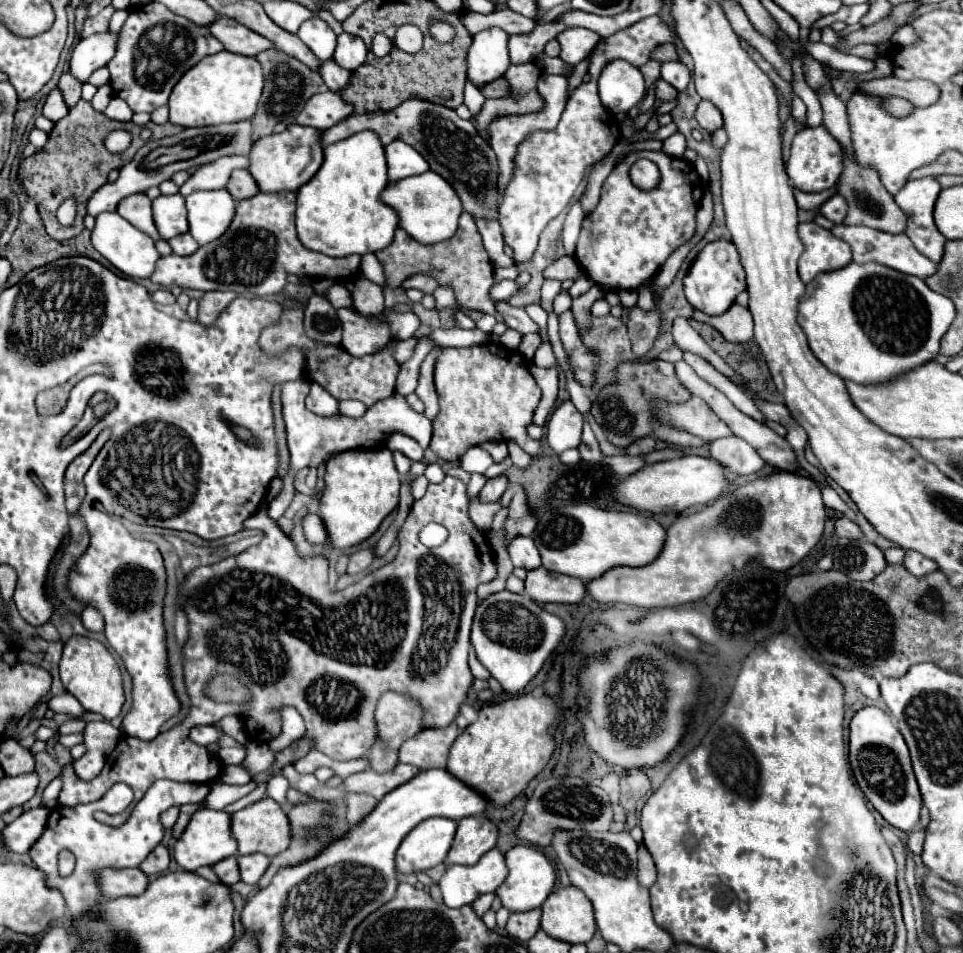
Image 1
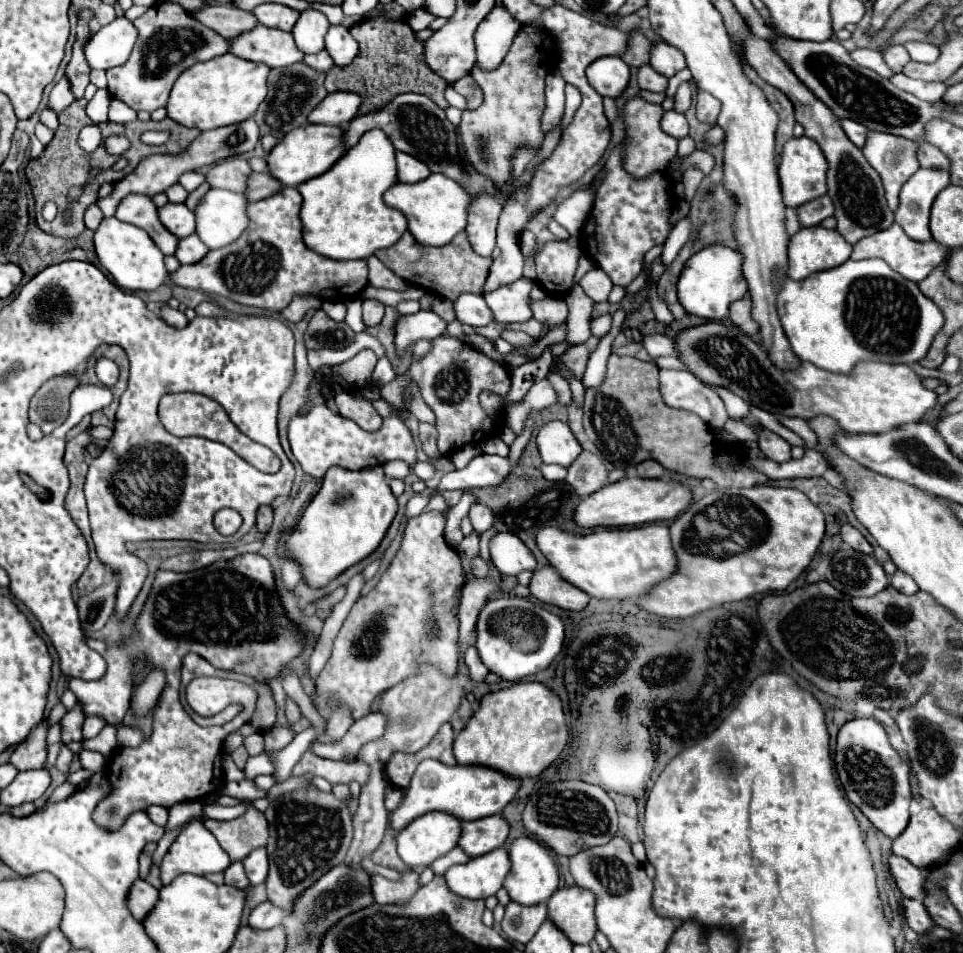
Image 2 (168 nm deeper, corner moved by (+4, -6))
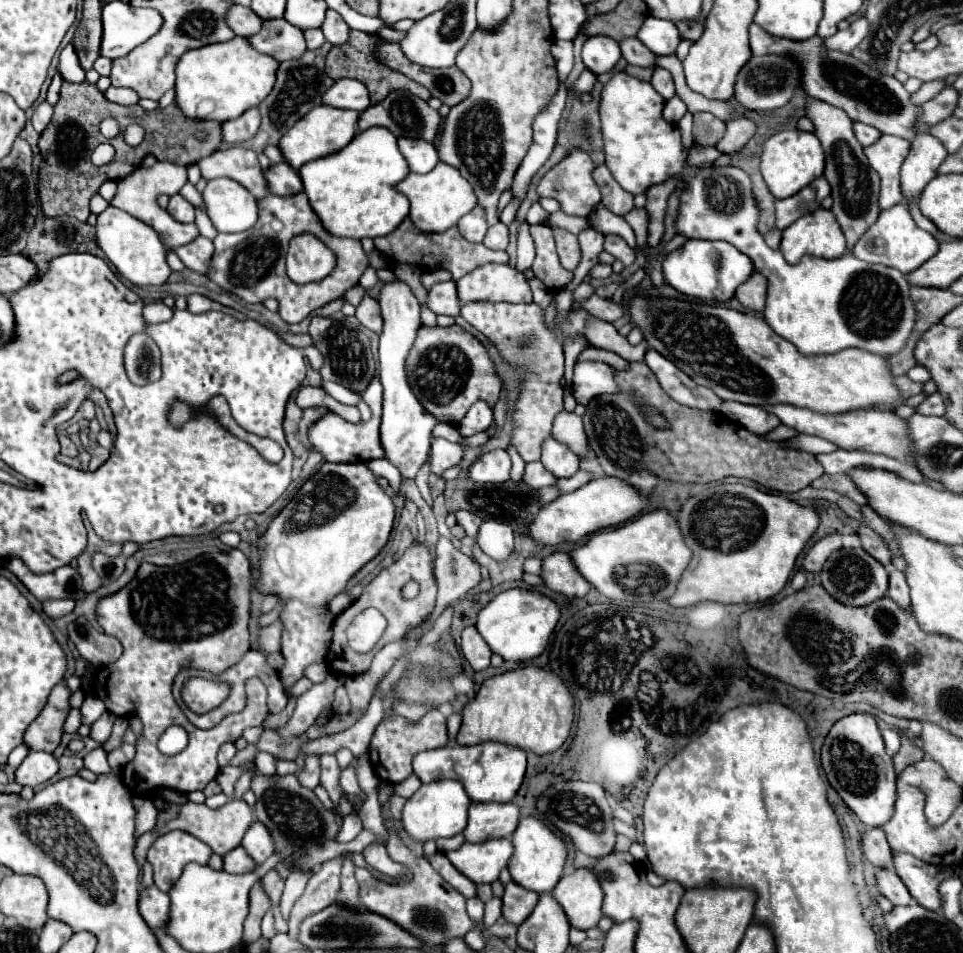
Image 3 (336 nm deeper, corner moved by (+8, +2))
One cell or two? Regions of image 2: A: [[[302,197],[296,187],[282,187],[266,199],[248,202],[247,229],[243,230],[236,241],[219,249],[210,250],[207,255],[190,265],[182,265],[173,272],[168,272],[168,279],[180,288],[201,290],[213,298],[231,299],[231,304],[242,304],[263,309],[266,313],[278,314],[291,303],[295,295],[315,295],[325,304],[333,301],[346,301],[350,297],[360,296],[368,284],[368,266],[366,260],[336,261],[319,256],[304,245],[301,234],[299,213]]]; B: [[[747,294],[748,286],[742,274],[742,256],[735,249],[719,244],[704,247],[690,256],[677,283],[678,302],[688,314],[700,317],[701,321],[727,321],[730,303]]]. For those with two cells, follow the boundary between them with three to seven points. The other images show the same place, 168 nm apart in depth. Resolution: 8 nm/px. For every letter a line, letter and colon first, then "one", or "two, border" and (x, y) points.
A: one
B: one

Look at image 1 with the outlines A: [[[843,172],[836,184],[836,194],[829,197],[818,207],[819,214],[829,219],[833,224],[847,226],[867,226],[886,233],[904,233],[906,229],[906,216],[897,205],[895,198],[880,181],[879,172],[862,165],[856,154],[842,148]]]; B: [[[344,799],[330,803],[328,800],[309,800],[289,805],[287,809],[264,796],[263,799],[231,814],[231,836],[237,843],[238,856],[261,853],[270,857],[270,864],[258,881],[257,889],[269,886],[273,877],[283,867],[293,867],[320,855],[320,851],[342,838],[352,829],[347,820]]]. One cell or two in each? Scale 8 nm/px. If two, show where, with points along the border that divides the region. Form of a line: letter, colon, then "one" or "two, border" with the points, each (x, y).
A: two, border (836, 194), (838, 193), (846, 203), (843, 223)
B: two, border (285, 809), (290, 839), (284, 850), (270, 858)

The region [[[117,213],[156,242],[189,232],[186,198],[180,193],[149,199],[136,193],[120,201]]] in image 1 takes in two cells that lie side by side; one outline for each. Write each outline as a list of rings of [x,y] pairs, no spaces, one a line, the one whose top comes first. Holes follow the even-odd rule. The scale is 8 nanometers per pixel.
[[[136,193],[121,200],[116,212],[156,242],[161,240],[153,219],[152,200],[147,195]]]
[[[180,193],[152,199],[152,213],[160,238],[169,239],[189,232],[186,198]]]

